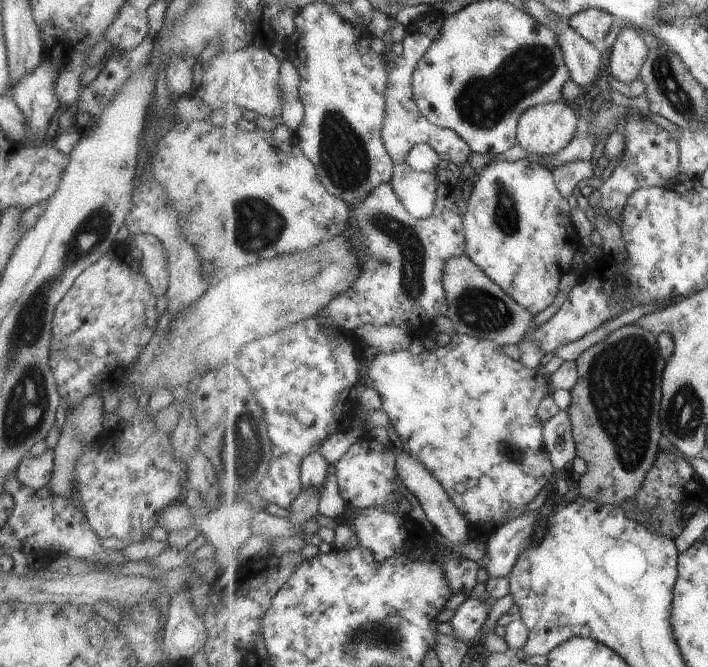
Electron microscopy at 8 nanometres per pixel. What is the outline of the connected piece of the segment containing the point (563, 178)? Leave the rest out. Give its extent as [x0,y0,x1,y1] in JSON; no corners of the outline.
[554,159,599,196]

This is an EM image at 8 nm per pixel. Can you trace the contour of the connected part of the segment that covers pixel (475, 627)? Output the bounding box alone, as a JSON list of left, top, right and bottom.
[450,595,492,644]

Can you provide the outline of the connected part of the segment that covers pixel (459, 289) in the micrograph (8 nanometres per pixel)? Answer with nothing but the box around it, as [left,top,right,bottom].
[444,255,535,346]

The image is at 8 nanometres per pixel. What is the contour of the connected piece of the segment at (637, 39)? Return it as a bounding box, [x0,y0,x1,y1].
[609,24,649,84]

